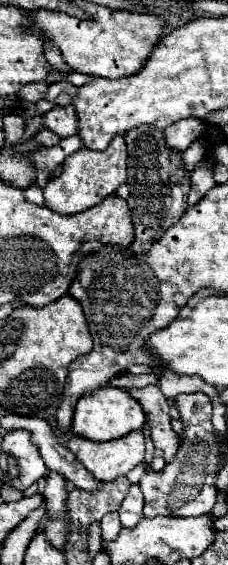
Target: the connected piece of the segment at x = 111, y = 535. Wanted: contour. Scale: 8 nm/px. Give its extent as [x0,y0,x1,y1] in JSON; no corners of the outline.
[100,513,120,541]

